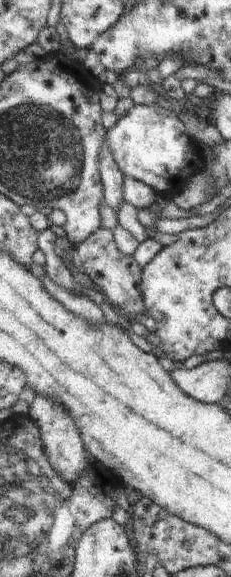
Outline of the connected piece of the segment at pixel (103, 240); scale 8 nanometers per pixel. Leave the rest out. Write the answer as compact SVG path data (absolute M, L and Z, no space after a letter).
M100 228L92 234L84 243L68 247L62 251L66 266L73 268L88 276L91 282L108 298L110 304L120 308L124 316L132 316L134 321L140 316L145 316L144 298L140 290L140 282L143 278L143 268L133 258L120 252L120 242L116 242L116 234L108 228Z

